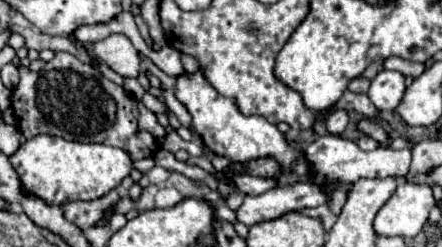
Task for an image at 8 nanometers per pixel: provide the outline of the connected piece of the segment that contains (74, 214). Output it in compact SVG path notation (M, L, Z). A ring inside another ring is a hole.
M113 189L113 191L109 191L103 197L93 199L93 201L65 203L63 205L63 215L65 215L67 221L77 225L81 231L87 231L89 227L97 225L105 217L105 213L119 203L119 199L121 199L119 193Z

